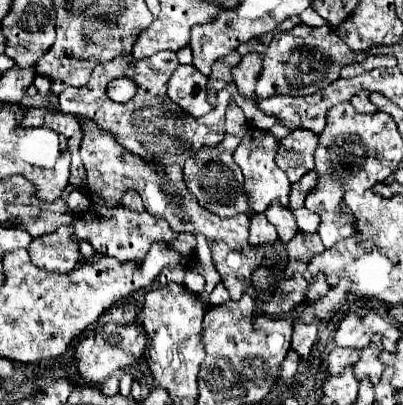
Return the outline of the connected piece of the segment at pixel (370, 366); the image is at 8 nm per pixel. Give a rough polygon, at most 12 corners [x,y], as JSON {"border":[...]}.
{"border":[[375,338],[361,350],[355,376],[377,384],[383,366],[377,360],[381,340]]}

